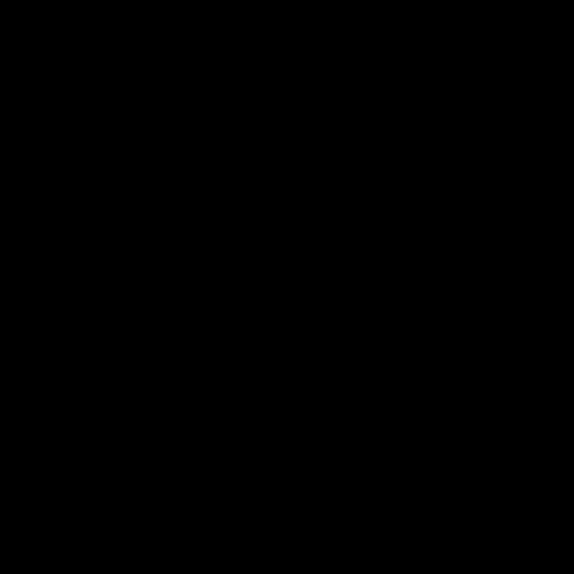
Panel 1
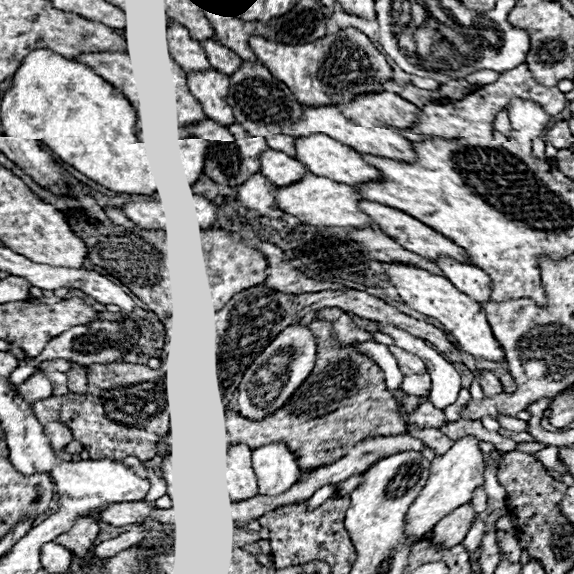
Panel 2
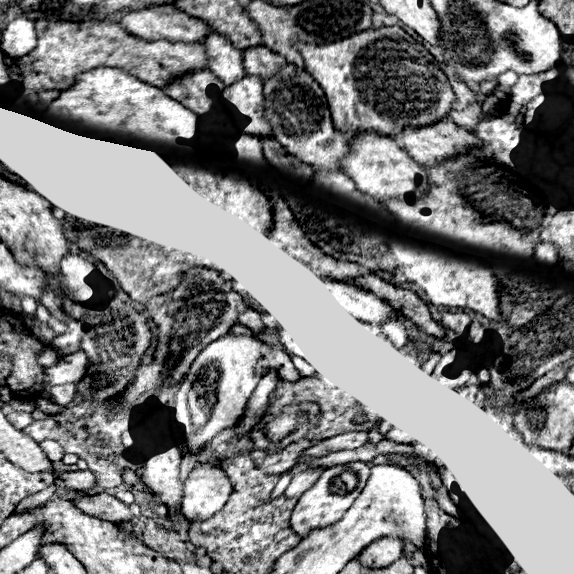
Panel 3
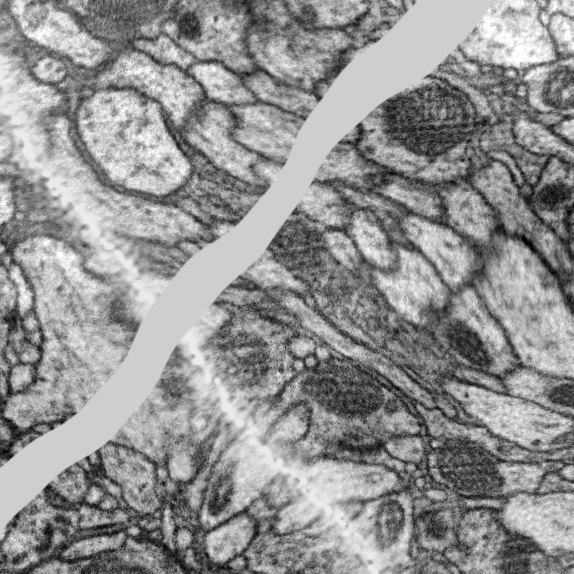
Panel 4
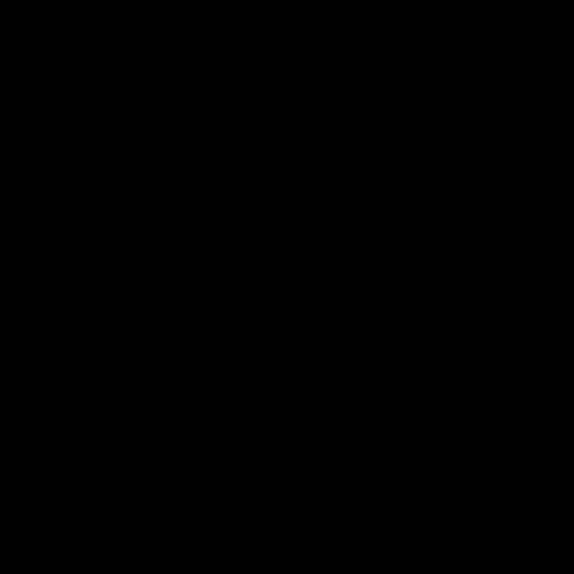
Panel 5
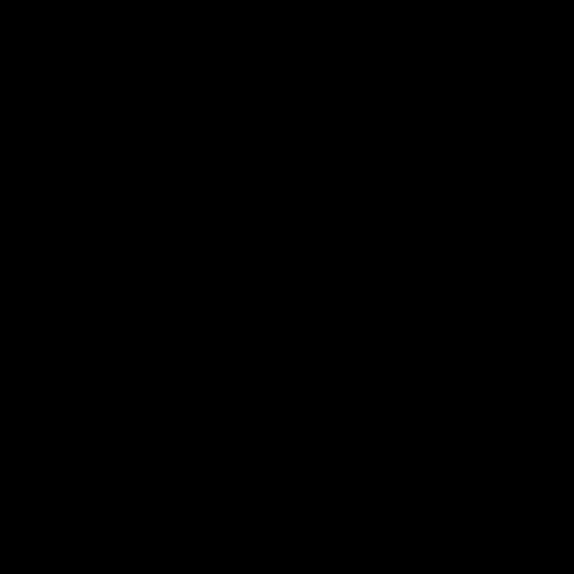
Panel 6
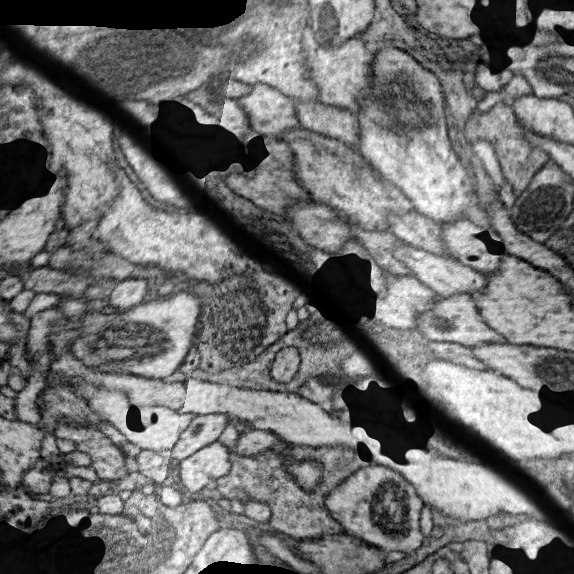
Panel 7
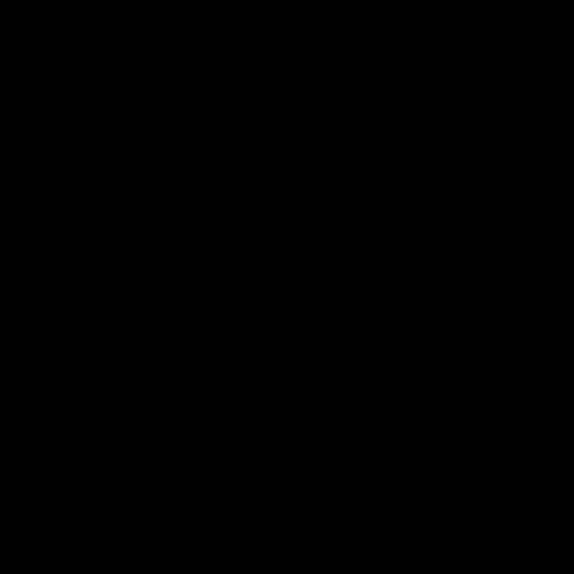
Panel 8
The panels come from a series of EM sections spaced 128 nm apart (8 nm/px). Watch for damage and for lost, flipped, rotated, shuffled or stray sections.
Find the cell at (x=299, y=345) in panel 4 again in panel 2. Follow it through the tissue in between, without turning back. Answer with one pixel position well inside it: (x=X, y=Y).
(x=446, y=380)

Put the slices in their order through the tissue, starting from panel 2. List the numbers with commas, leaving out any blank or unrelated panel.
2, 3, 4, 7

